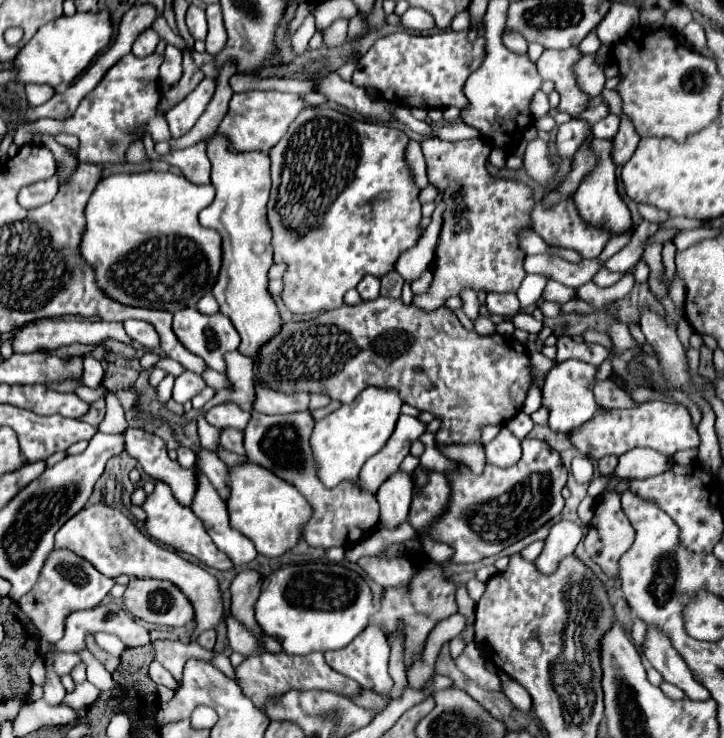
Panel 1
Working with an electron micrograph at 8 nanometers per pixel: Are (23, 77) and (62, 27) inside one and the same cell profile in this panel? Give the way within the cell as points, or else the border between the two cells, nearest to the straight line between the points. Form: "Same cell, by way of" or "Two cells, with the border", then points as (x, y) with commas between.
Same cell, by way of (44, 52)

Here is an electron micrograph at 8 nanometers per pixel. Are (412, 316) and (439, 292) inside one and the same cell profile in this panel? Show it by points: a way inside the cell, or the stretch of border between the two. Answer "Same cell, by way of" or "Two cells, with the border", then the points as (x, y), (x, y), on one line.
Two cells, with the border (413, 304), (416, 307), (419, 307), (420, 309), (423, 309), (427, 312), (432, 312), (436, 309), (444, 307)

